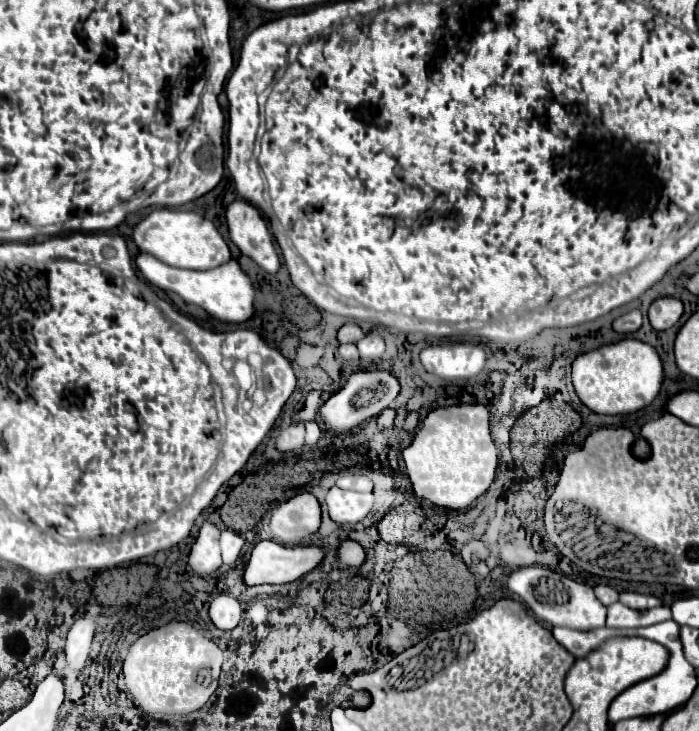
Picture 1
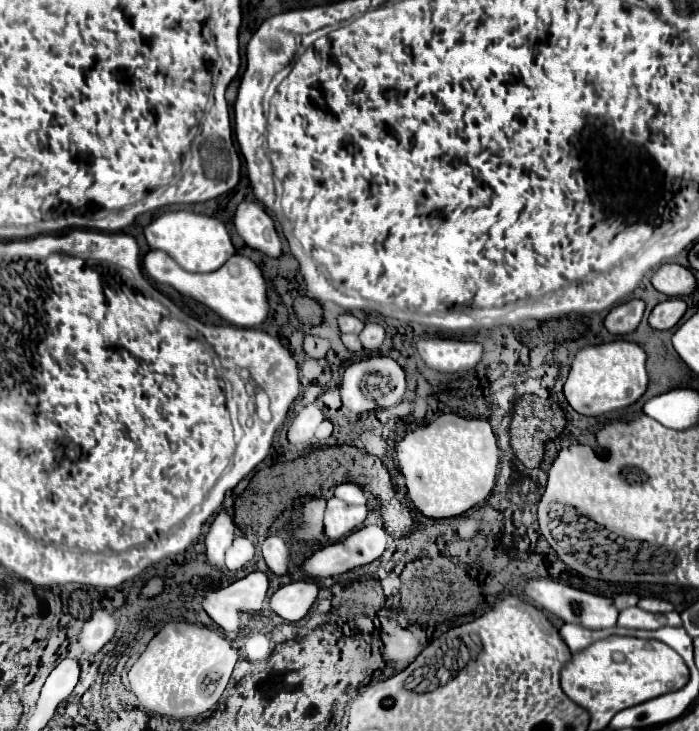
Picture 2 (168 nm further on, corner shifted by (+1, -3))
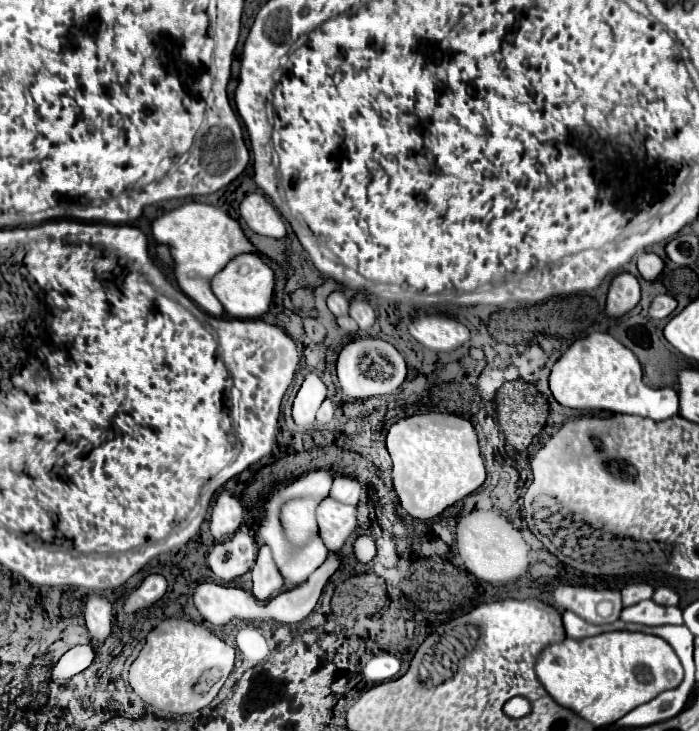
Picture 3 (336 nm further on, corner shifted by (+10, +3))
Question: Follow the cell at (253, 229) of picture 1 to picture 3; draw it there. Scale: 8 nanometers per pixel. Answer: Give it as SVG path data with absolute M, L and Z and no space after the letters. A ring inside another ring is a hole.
M252 193L244 197L240 205L240 217L258 235L282 239L286 237L286 225L276 207L262 193Z

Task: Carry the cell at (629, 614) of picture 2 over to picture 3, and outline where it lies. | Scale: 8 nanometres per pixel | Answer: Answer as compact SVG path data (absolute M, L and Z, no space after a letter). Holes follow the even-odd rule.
M640 601L638 605L626 607L622 611L622 621L626 623L642 623L642 625L682 625L682 609L680 607L664 607L654 601Z

